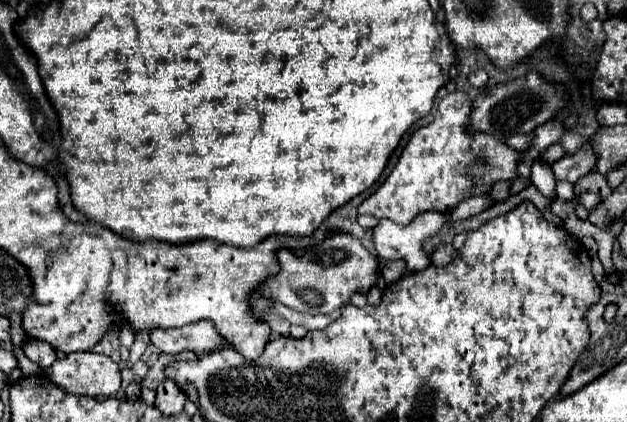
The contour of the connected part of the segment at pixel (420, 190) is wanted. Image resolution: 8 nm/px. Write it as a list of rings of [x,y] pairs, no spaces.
[[[462,91],[448,93],[438,105],[434,121],[410,135],[396,167],[374,195],[360,203],[358,213],[370,213],[376,219],[386,217],[398,225],[408,225],[420,211],[446,211],[472,195],[486,195],[500,179],[514,181],[520,153],[492,135],[476,133],[476,137],[472,137],[464,133],[468,113],[470,97]]]

